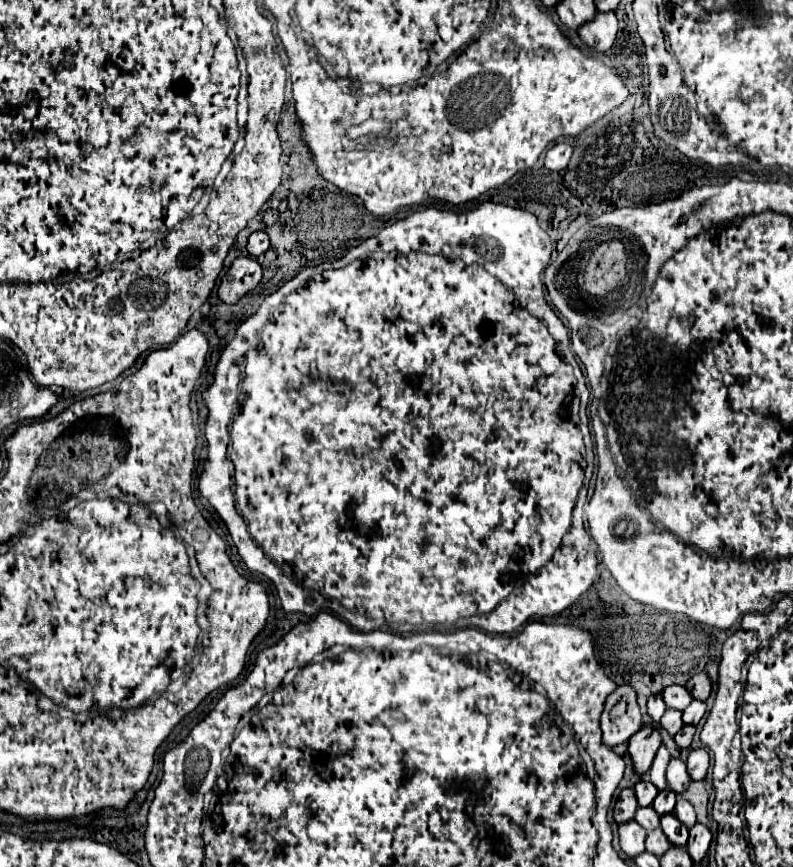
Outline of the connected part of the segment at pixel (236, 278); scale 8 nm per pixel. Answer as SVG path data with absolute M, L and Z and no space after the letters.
M237 257L231 269L223 275L217 289L223 303L237 303L241 297L251 293L263 277L263 269L253 257Z

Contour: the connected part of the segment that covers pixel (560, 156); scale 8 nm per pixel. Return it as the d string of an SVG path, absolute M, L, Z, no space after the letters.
M557 143L555 147L551 147L551 149L547 151L547 155L545 155L545 167L547 167L549 171L561 171L561 169L565 169L565 167L569 165L571 153L573 153L571 145L567 145L567 143Z

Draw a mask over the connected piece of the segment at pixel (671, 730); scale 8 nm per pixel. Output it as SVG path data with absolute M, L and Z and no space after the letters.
M667 709L665 715L661 717L661 729L665 729L673 737L681 727L683 727L681 713L679 711L673 711L673 709Z

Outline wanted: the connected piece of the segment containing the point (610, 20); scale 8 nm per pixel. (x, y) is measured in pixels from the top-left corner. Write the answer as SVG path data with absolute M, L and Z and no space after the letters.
M597 13L591 25L583 25L583 29L579 29L579 37L589 49L597 53L607 53L615 43L617 29L619 27L615 13Z

